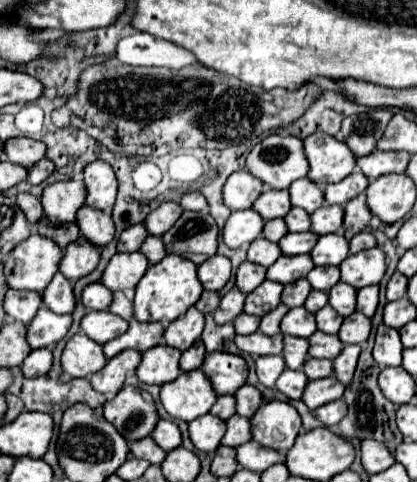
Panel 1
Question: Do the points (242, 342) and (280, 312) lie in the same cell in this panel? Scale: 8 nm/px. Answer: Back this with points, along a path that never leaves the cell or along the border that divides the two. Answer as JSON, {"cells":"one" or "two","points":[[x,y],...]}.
{"cells":"two","points":[[259,331],[262,332],[262,334],[265,334],[266,336],[276,336],[276,334],[281,333]]}

